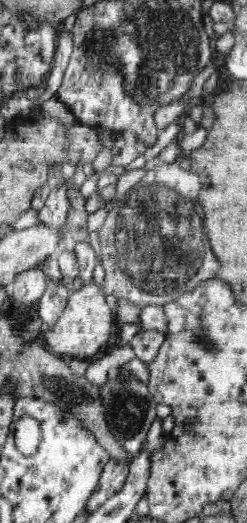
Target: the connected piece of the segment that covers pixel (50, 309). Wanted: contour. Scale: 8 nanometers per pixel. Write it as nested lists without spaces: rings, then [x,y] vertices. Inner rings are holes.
[[[48,281],[47,288],[41,296],[37,308],[38,318],[40,318],[44,329],[51,328],[59,320],[65,310],[70,293],[71,289],[67,289],[65,282],[57,284],[57,282]]]

